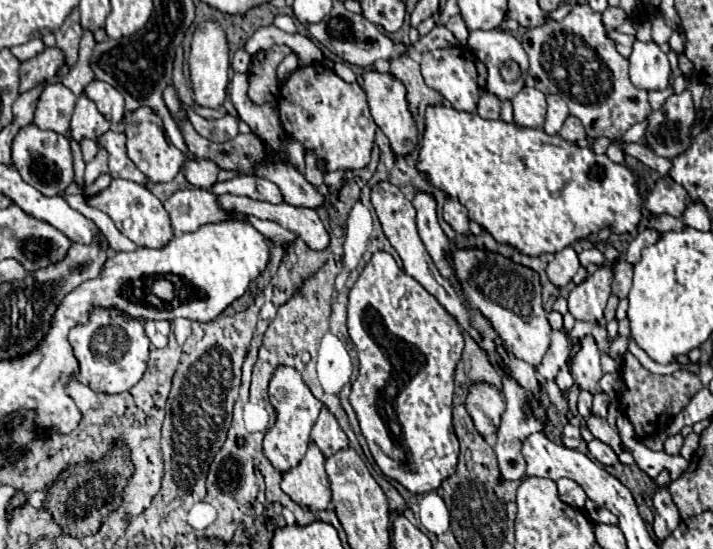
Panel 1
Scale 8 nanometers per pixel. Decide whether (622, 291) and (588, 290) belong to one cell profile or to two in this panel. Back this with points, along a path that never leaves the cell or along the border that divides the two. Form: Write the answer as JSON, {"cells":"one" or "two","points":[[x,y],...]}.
{"cells":"two","points":[[613,293],[613,267],[616,265],[616,262],[618,262],[618,260],[621,260],[622,258]]}

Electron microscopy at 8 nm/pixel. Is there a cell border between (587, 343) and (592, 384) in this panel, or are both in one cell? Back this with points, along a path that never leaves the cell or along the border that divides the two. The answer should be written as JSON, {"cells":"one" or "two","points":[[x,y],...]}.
{"cells":"one","points":[[586,367]]}

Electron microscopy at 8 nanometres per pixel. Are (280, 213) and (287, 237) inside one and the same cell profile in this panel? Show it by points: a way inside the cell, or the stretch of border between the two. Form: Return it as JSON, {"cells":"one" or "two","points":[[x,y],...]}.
{"cells":"two","points":[[240,214],[277,222],[282,228],[295,233],[297,237]]}

